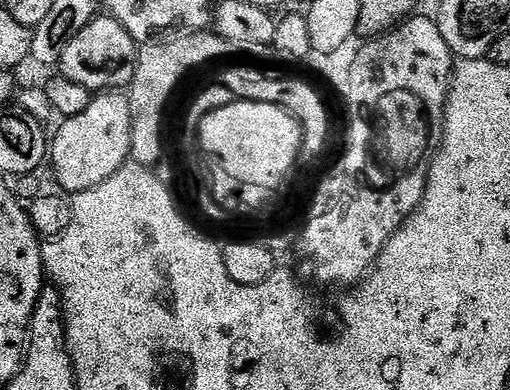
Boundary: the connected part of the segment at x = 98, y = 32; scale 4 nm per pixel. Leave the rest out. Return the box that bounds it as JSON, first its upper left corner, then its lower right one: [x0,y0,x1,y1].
[58,16,138,92]

